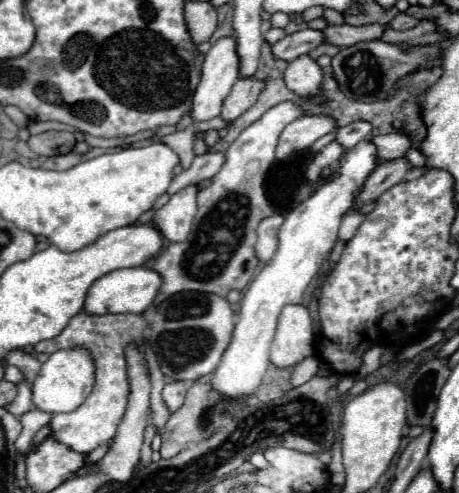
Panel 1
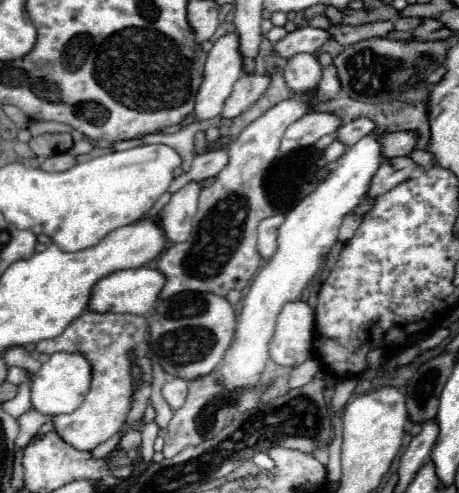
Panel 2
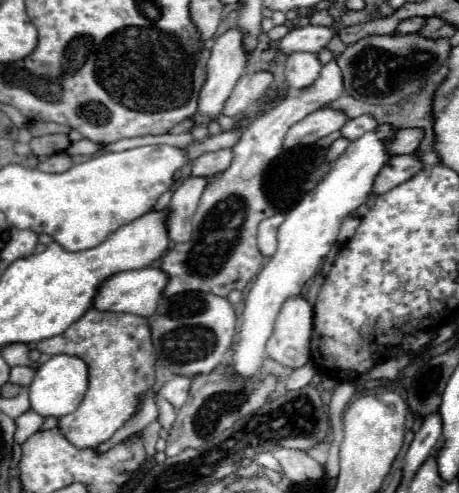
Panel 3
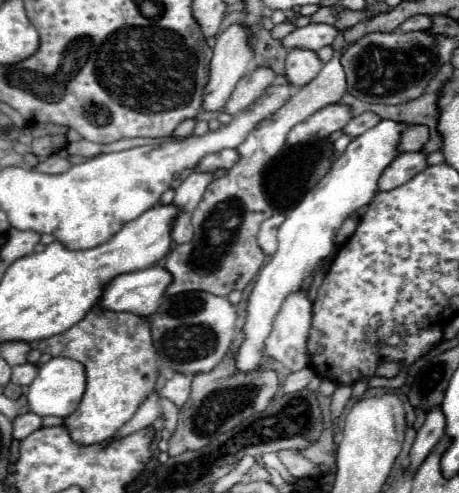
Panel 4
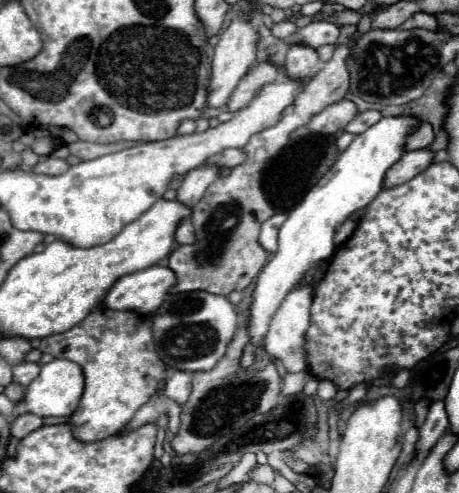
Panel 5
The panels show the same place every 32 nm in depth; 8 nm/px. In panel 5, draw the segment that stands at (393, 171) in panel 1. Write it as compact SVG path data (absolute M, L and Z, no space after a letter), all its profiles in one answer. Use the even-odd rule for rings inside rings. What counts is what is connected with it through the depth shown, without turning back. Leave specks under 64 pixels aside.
M426 148L402 154L402 158L386 172L382 188L394 188L394 186L400 186L400 184L412 180L416 174L424 172L424 168L428 168L432 164L432 156L434 154Z

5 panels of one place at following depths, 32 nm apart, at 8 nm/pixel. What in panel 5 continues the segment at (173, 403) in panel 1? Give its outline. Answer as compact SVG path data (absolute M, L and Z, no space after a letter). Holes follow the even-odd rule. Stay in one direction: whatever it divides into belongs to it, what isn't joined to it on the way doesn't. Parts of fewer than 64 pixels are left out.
M174 372L172 378L166 380L162 394L182 406L190 396L190 388L192 388L192 372Z

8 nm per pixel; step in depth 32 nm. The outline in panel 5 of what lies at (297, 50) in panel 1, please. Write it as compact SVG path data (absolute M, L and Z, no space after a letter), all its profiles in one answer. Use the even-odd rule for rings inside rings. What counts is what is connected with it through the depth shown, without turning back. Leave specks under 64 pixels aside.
M310 22L308 26L304 28L298 28L292 36L286 38L286 44L292 46L292 44L306 44L314 50L318 50L320 46L324 44L334 44L336 38L340 34L340 26L336 24L330 24L330 22Z

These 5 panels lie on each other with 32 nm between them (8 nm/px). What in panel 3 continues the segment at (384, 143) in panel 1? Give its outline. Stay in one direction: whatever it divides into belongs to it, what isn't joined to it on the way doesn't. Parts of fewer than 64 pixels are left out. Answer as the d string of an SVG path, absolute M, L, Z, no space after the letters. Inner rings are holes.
M406 128L406 130L398 130L390 140L388 140L388 152L392 156L400 156L400 154L412 154L416 152L420 140L422 140L422 130L418 128Z

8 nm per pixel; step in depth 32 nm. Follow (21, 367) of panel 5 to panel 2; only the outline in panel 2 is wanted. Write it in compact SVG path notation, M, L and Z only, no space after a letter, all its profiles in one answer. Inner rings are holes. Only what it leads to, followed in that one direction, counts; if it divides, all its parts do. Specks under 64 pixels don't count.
M16 366L8 368L6 380L12 382L12 384L24 384L24 382L30 382L30 380L28 380L28 372L24 372L22 368L16 368Z

